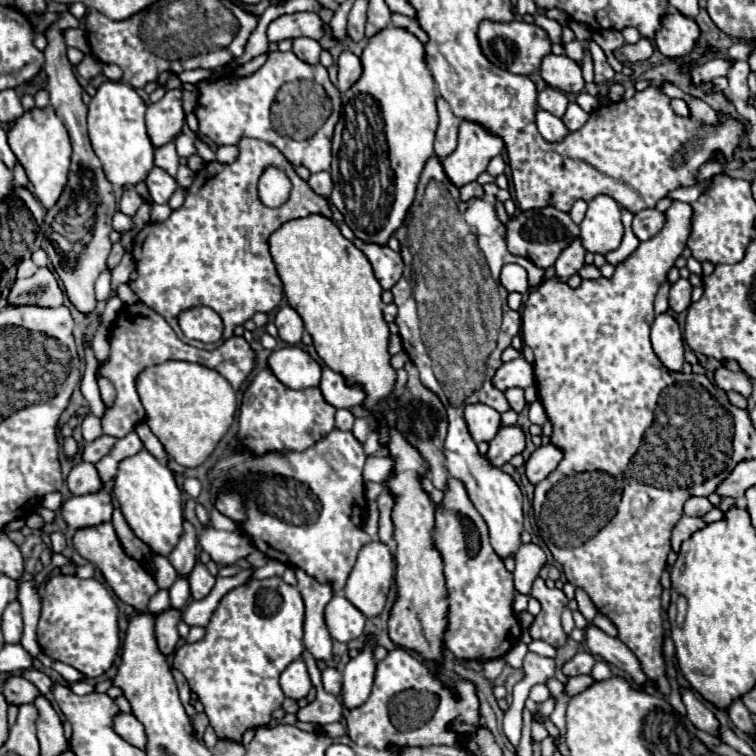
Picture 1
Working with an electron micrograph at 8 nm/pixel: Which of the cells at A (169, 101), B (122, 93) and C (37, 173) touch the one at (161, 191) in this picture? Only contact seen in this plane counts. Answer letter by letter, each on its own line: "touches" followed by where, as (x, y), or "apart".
A: apart
B: touches (148, 172)
C: apart

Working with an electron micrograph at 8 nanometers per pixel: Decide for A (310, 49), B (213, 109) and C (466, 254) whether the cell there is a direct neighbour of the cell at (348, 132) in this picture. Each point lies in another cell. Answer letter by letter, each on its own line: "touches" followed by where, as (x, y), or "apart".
A: apart
B: touches (341, 112)
C: touches (418, 180)

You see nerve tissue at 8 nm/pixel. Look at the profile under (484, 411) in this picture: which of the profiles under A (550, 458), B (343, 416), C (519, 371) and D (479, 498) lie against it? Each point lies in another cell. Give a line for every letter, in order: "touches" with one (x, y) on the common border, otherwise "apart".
A: apart
B: apart
C: apart
D: touches (467, 427)

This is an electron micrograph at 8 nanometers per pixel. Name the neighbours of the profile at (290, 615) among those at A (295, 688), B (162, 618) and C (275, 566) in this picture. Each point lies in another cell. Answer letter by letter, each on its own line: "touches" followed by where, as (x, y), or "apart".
A: touches (281, 673)
B: touches (176, 648)
C: touches (265, 578)

